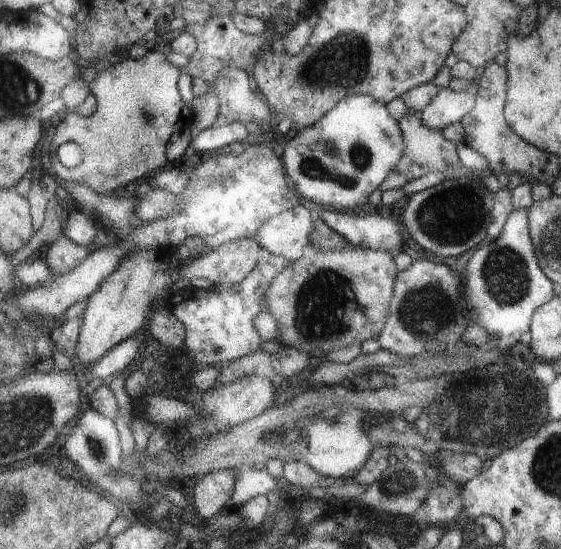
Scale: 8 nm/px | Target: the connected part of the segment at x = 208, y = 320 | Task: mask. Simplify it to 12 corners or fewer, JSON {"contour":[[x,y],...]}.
{"contour":[[271,254],[227,290],[178,290],[184,354],[223,366],[259,351],[262,296],[293,261]]}

